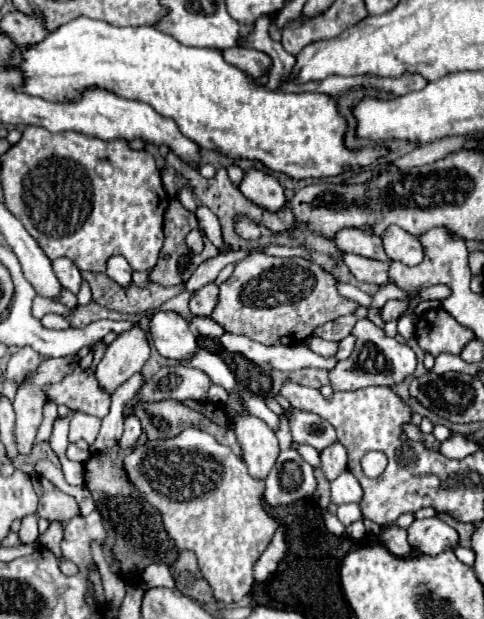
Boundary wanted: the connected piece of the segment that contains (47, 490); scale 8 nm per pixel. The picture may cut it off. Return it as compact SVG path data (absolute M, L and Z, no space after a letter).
M42 476L32 478L34 490L38 494L38 516L50 522L68 522L78 516L78 504L72 496L58 490L52 482Z

